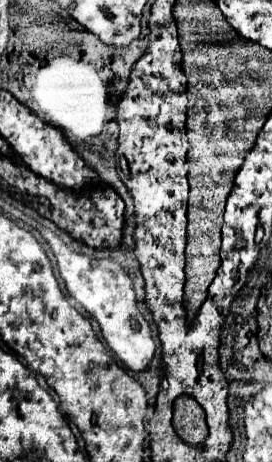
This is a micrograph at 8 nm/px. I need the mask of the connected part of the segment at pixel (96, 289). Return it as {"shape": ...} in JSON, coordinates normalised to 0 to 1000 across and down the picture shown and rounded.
{"shape":[[[184,500],[162,504],[162,517],[176,522],[184,539],[206,552],[221,600],[235,604],[250,634],[368,699],[382,740],[441,779],[441,794],[452,792],[493,807],[544,799],[574,760],[566,725],[559,725],[551,699],[529,690],[507,665],[485,608],[463,595],[463,587],[441,578],[441,569],[404,561],[338,561],[324,552],[272,548]]]}

